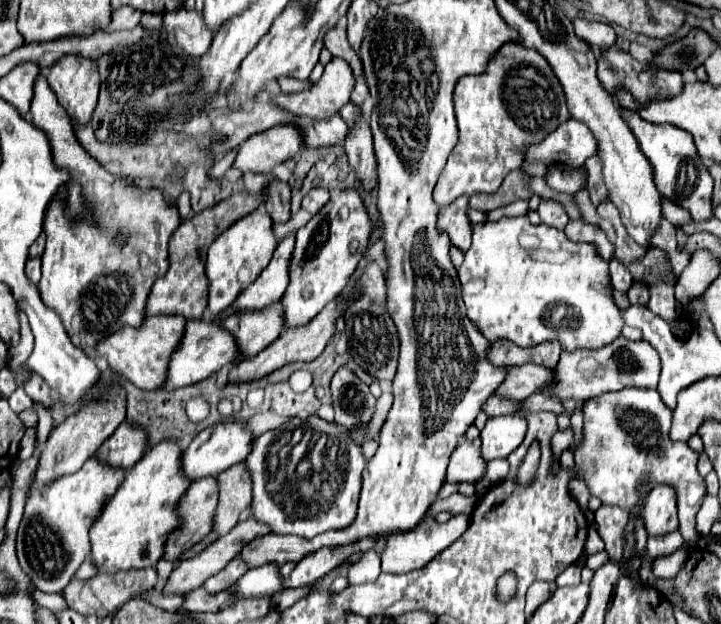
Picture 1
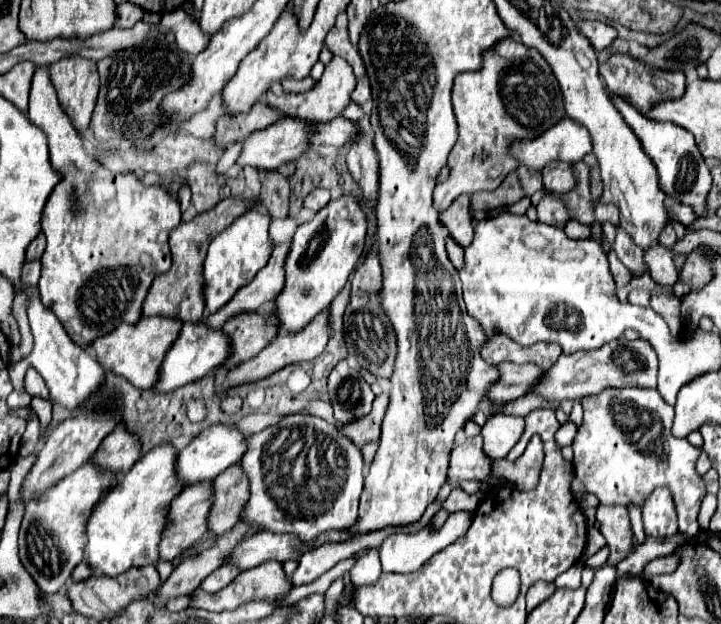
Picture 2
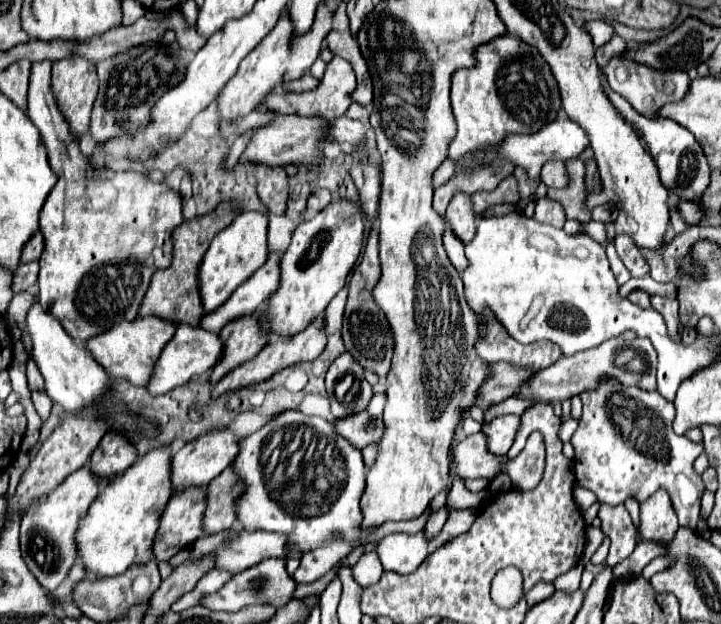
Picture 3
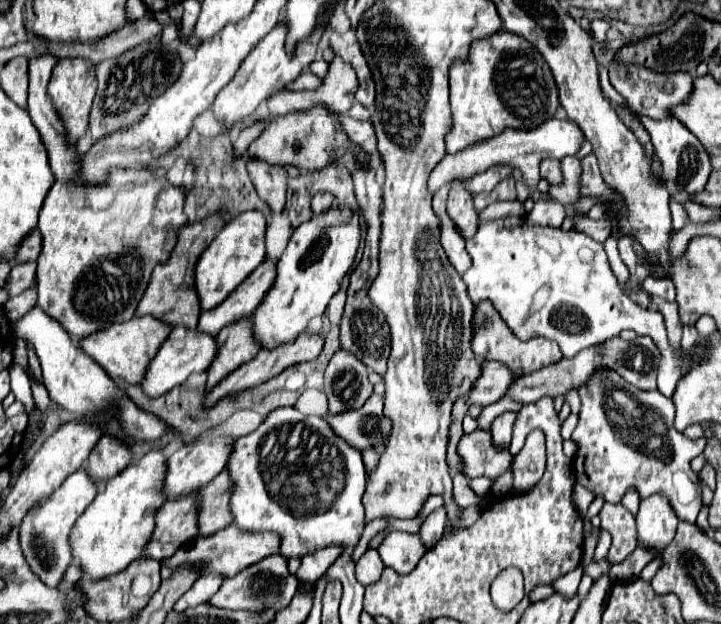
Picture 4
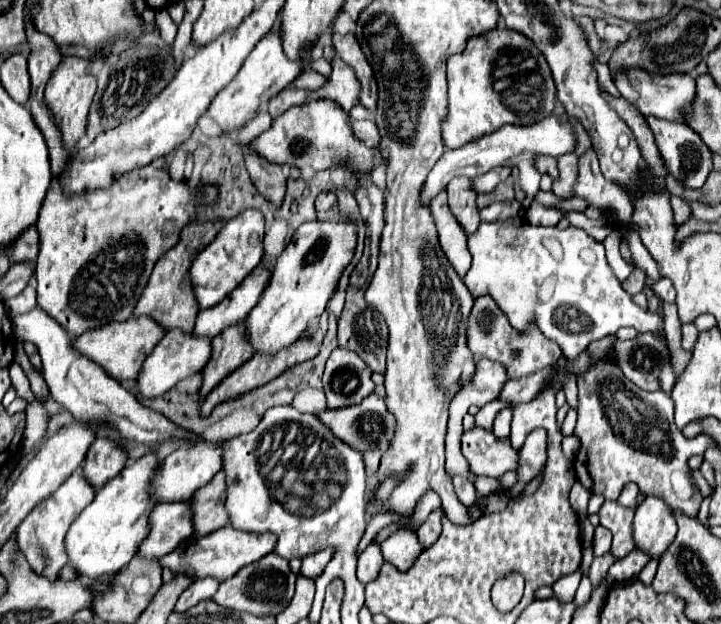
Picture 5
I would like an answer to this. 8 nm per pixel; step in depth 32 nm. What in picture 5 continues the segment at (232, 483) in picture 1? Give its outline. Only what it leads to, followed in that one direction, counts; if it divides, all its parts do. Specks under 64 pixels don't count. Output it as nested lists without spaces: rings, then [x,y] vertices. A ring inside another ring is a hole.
[[[218,472],[208,484],[204,484],[192,494],[190,498],[192,524],[198,536],[210,534],[216,528],[222,528],[228,524],[228,516],[224,512],[224,498],[222,498],[224,488],[226,488],[224,472]]]

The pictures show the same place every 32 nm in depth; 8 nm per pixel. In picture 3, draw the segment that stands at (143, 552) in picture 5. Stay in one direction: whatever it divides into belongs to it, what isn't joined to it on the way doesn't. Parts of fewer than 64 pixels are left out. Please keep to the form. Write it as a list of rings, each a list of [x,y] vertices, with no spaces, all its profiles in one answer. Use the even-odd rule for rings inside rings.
[[[192,488],[192,492],[182,492],[180,496],[172,496],[170,502],[166,504],[164,512],[160,514],[160,526],[154,538],[154,558],[160,560],[170,560],[178,550],[184,546],[192,544],[202,536],[202,512],[204,512],[204,490],[202,488]]]

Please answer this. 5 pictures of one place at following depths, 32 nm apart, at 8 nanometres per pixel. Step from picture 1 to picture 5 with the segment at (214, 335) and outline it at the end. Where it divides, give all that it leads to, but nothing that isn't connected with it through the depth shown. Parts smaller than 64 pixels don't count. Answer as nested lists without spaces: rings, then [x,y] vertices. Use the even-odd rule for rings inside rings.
[[[168,330],[164,334],[164,338],[154,346],[154,350],[142,362],[138,378],[136,378],[136,390],[144,398],[156,398],[156,396],[168,392],[170,388],[174,388],[174,384],[178,380],[184,380],[184,378],[200,372],[204,368],[204,364],[208,362],[208,356],[210,356],[208,338],[194,338],[192,334],[184,334],[180,330]]]

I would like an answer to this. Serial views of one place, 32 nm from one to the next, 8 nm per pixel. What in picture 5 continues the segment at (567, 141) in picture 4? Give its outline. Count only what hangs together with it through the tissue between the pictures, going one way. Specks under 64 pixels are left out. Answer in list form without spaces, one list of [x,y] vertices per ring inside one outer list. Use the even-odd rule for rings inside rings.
[[[544,118],[540,122],[534,122],[530,126],[516,126],[516,124],[506,124],[490,134],[484,134],[476,140],[466,142],[464,146],[456,148],[456,150],[446,150],[442,154],[442,158],[434,164],[434,168],[430,170],[422,192],[420,192],[420,206],[426,206],[434,196],[438,196],[442,192],[442,188],[446,188],[446,184],[462,174],[468,178],[478,178],[486,172],[490,172],[496,166],[518,166],[519,182],[526,196],[530,200],[534,200],[536,192],[540,190],[540,174],[532,162],[534,154],[550,154],[550,156],[560,156],[564,152],[572,152],[574,150],[574,134],[568,126],[568,122],[558,122],[556,118]]]

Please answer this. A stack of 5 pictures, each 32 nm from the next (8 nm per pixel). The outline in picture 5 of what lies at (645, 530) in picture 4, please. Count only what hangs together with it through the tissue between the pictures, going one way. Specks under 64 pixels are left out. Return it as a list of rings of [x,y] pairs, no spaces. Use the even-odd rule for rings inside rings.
[[[648,496],[634,516],[634,544],[636,550],[658,560],[676,536],[676,520],[670,506],[656,496]]]

